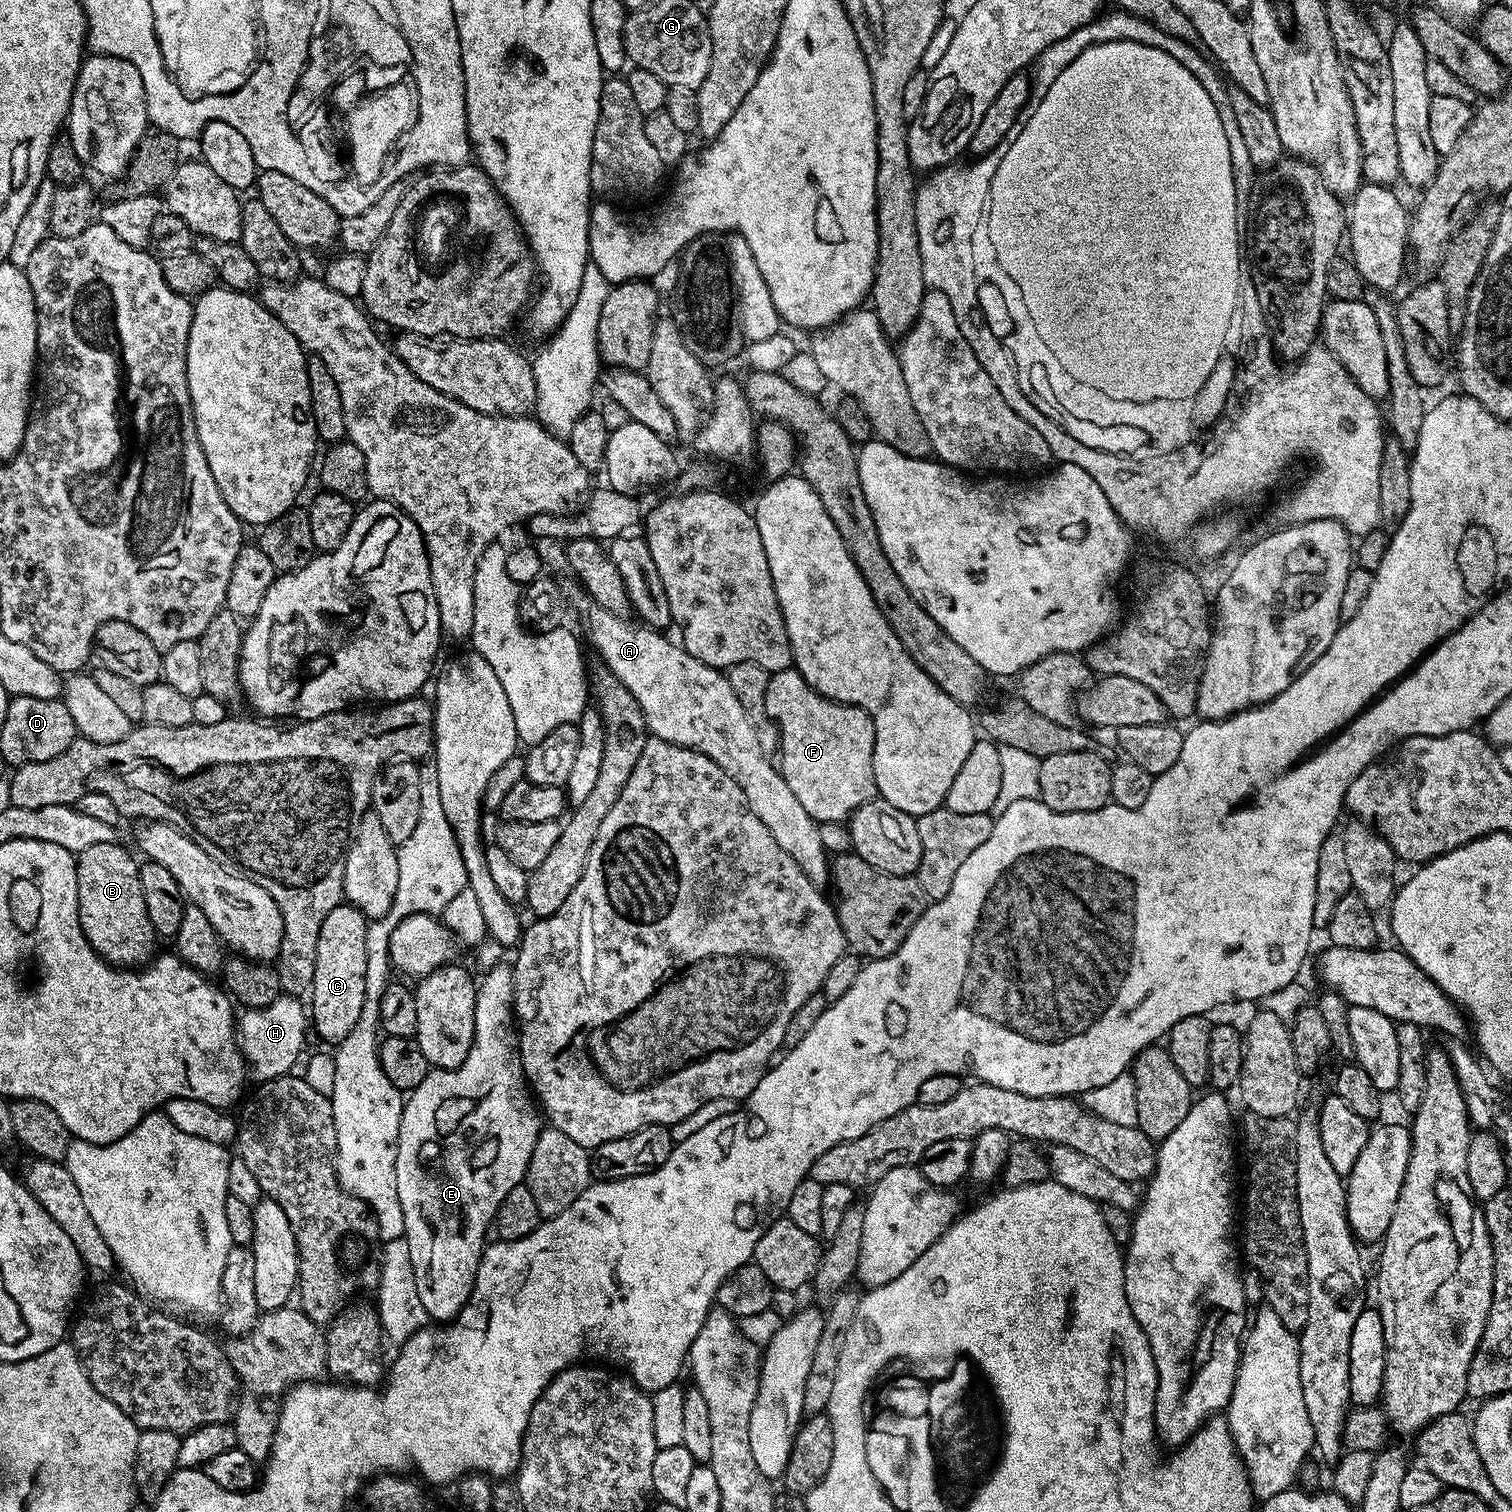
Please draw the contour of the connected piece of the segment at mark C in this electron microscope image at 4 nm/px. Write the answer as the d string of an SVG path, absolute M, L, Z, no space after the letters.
M342 902L326 914L322 922L322 930L318 930L318 958L314 961L314 982L310 993L310 1024L316 1027L316 1032L324 1040L339 1042L354 1030L358 1022L358 1014L362 1014L362 1006L366 998L366 934L369 919L352 904Z

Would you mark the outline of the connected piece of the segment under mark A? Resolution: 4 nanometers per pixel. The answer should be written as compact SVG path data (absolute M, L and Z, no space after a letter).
M597 606L589 607L588 634L592 638L592 644L600 651L600 656L605 667L611 670L616 678L638 698L638 706L648 723L649 733L657 740L674 742L687 748L697 748L706 758L718 762L734 782L746 794L746 802L758 818L762 818L762 826L770 830L774 842L782 846L802 866L802 874L810 878L817 886L824 886L830 880L830 853L822 846L822 838L818 835L818 822L810 814L806 814L802 802L798 802L794 790L786 786L786 778L780 773L779 767L770 761L769 753L762 750L758 742L758 734L746 714L742 710L742 702L730 690L730 682L727 675L719 668L706 666L706 662L698 662L675 639L667 640L663 631L645 626L632 618L625 618L618 614L612 614L610 610Z

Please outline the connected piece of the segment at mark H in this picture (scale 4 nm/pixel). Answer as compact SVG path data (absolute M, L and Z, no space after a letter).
M281 995L270 1006L249 1008L238 1016L236 1035L240 1052L246 1057L247 1067L257 1076L257 1081L273 1080L287 1076L293 1071L296 1059L304 1048L304 1024L306 1028L306 1008L294 996Z

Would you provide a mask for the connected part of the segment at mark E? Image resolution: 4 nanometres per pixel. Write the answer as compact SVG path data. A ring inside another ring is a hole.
M496 964L479 981L476 989L476 1005L474 1006L474 1042L470 1046L470 1054L466 1054L466 1062L457 1068L432 1068L422 1078L417 1088L407 1093L402 1110L402 1122L398 1126L398 1154L396 1155L396 1181L398 1182L398 1202L402 1202L402 1214L405 1215L405 1230L403 1237L410 1246L411 1265L417 1282L418 1295L422 1298L422 1305L426 1308L429 1321L451 1322L468 1304L472 1287L478 1274L480 1259L490 1236L490 1229L496 1219L498 1206L502 1206L502 1198L514 1190L514 1186L525 1183L527 1168L530 1166L531 1156L534 1154L535 1143L538 1142L542 1131L542 1116L534 1103L533 1093L530 1091L528 1079L524 1076L524 1067L520 1057L520 1042L518 1039L518 1025L514 1015L514 978L513 969L504 964Z

